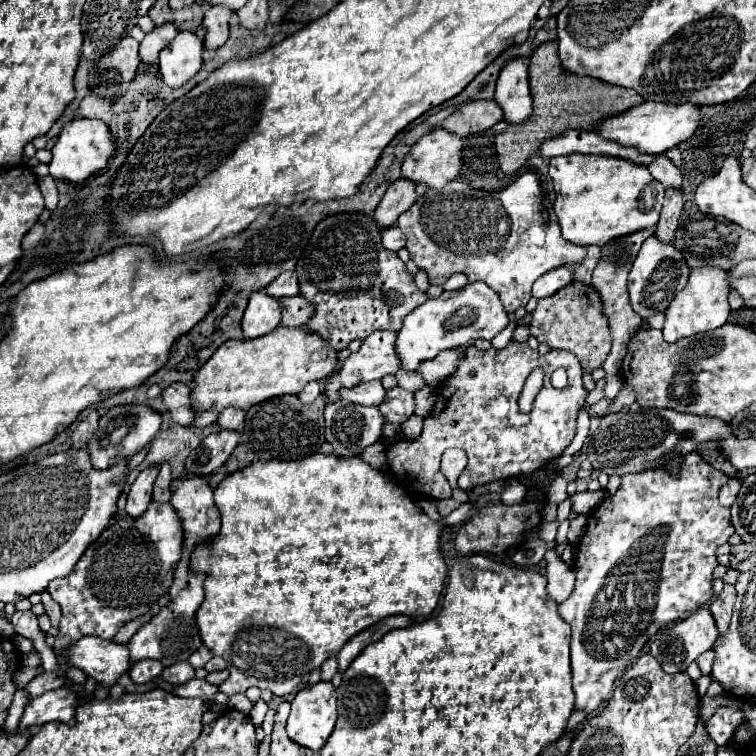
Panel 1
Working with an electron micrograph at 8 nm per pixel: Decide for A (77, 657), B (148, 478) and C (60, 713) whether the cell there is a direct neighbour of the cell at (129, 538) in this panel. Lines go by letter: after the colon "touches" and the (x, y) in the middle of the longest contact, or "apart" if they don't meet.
A: touches (77, 641)
B: touches (139, 515)
C: touches (48, 691)

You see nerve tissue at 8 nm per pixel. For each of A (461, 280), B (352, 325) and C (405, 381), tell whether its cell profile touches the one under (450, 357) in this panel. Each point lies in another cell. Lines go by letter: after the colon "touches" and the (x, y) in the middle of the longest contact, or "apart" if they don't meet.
A: apart
B: apart
C: touches (422, 377)

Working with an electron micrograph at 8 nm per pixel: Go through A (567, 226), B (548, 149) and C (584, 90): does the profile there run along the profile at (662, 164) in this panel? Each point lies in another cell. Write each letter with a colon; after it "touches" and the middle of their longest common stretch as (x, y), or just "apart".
A: touches (656, 179)
B: touches (653, 162)
C: apart

